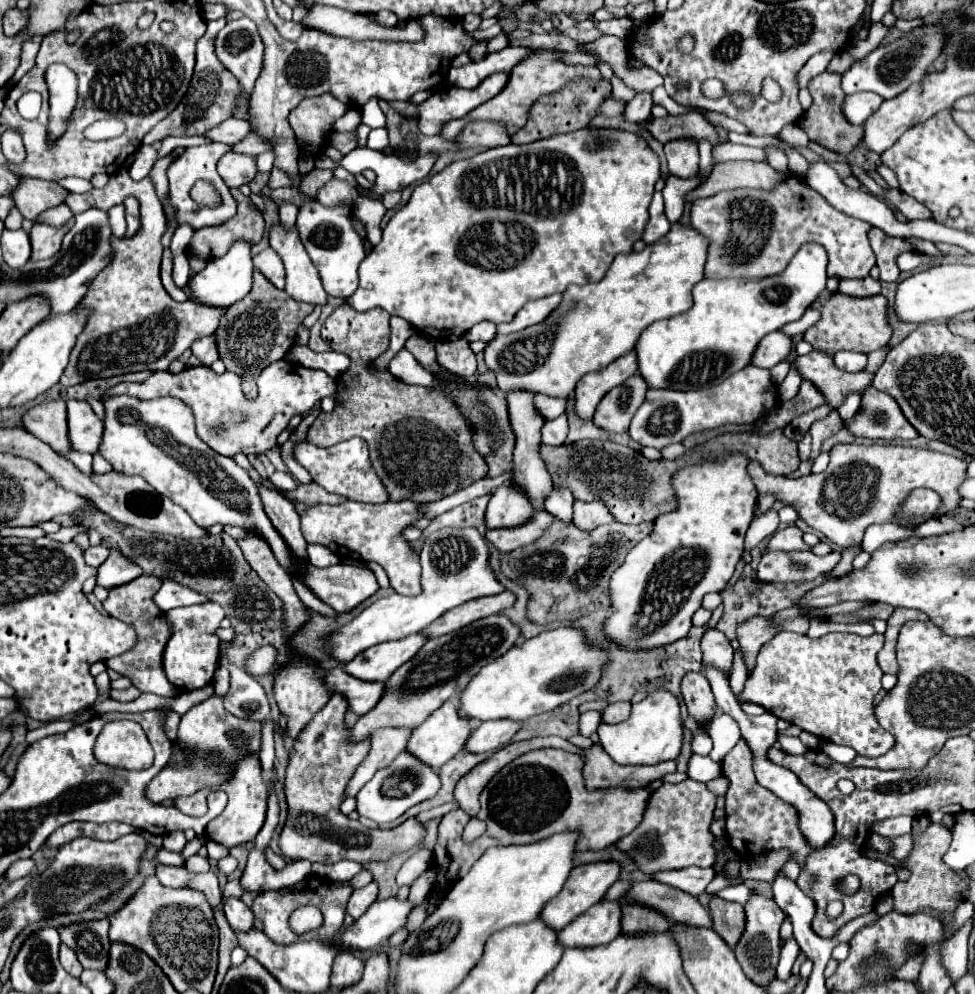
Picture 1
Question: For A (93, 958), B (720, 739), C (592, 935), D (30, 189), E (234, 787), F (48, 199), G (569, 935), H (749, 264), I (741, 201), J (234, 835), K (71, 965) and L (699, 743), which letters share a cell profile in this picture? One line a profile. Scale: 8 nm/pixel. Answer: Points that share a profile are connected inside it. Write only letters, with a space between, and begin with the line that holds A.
A
B
C G
D F
E J
H I
K
L

